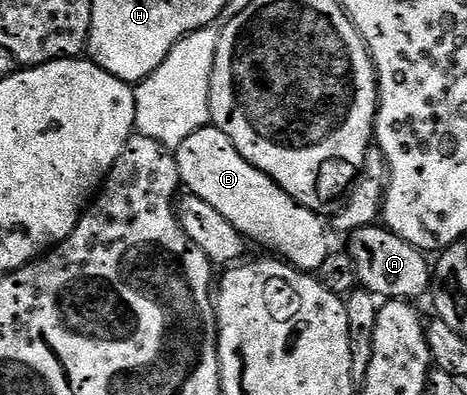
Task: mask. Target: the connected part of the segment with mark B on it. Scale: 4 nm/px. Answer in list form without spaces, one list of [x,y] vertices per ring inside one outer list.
[[[213,125],[205,126],[187,137],[175,149],[175,156],[182,186],[212,205],[246,240],[255,241],[299,271],[320,272],[333,251],[322,216],[305,209],[266,173],[249,165],[225,133]]]

